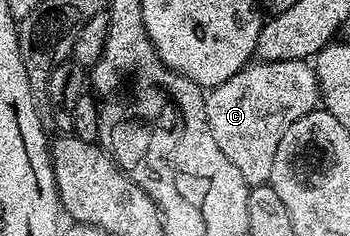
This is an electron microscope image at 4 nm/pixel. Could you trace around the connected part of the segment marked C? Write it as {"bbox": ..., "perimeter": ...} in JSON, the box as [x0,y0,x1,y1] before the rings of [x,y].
{"bbox":[206,61,319,186],"perimeter":[[[255,61],[236,76],[206,94],[206,115],[212,137],[228,161],[244,176],[247,186],[265,186],[272,176],[272,162],[284,132],[308,112],[319,109],[318,75],[309,61]]]}

